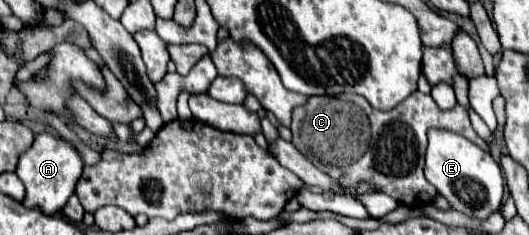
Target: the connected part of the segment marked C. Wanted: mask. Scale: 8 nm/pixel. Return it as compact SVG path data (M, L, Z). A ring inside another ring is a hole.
M413 92L399 106L389 112L375 110L363 96L339 94L339 96L313 96L305 106L293 110L293 144L303 152L317 168L327 172L331 178L341 180L345 186L353 186L361 180L381 186L381 192L397 198L401 204L411 208L421 208L433 200L437 190L423 176L423 160L427 150L427 130L443 128L457 132L485 152L491 152L489 144L483 142L471 122L469 114L455 106L449 112L437 110L431 96ZM367 120L371 126L371 136L367 142Z

